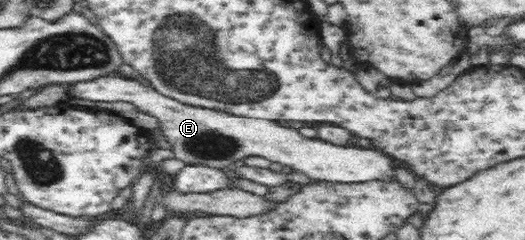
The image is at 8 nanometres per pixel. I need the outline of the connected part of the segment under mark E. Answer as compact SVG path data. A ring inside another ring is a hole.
M123 75L102 76L101 78L87 82L76 82L69 85L68 95L84 99L88 102L103 101L127 101L133 103L150 115L153 115L160 122L160 128L168 143L171 145L173 157L180 159L190 165L207 165L227 169L228 165L237 164L244 157L258 156L268 159L271 163L282 163L292 167L294 172L306 173L310 179L334 182L334 183L366 183L366 182L391 182L396 180L394 166L396 161L384 152L370 148L359 148L358 146L338 146L323 141L322 139L306 139L298 132L297 125L283 124L268 121L265 119L243 118L237 115L230 115L226 112L211 110L203 107L189 106L180 101L166 97L158 93L151 85L144 86L130 77Z

